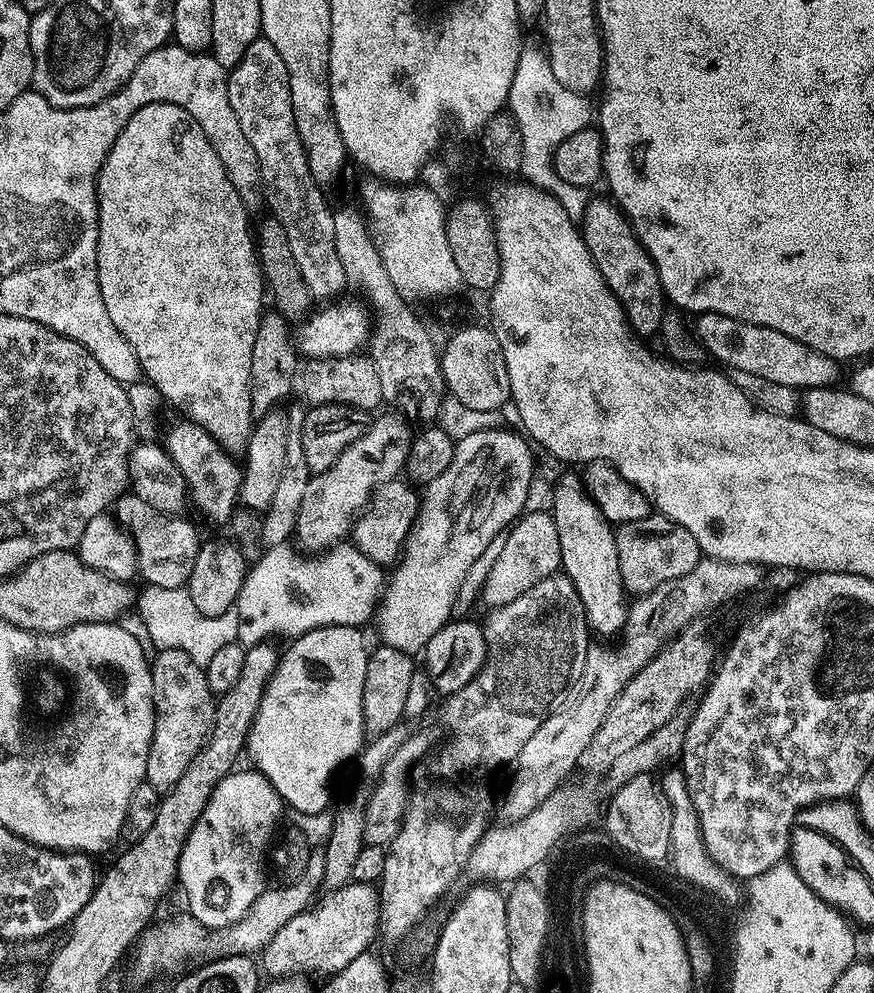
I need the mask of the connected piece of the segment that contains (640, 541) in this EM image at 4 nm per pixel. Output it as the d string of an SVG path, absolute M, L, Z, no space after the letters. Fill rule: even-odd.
M653 514L638 522L621 524L615 529L618 546L618 570L622 574L625 593L643 594L663 583L682 578L697 566L702 553L694 534L686 526L678 526L668 516Z

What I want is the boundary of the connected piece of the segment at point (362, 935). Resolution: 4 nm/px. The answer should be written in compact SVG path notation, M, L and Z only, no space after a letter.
M351 882L345 885L344 888L338 890L337 892L329 892L319 901L320 906L318 908L313 907L311 910L307 912L303 912L302 914L295 915L294 918L290 918L290 921L286 922L286 926L282 926L280 930L278 930L278 934L271 939L271 942L267 945L262 953L262 959L264 959L264 964L262 960L262 966L270 972L269 975L275 977L281 977L285 975L293 975L293 974L309 974L308 972L320 972L322 974L326 974L325 976L334 976L337 972L340 972L346 966L350 964L354 960L354 958L358 957L360 954L367 952L371 949L370 945L375 936L379 935L379 925L380 925L380 897L378 895L377 889L373 887L371 883L368 882Z

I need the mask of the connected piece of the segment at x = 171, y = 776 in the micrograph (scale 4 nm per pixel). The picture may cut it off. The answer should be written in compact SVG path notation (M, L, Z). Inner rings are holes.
M161 648L155 655L150 667L156 721L144 779L163 794L171 790L182 774L186 774L186 766L190 766L203 750L208 735L212 733L218 700L206 682L204 668L182 654L182 650Z

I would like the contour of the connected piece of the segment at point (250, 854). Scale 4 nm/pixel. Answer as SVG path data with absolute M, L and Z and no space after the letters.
M234 770L218 782L180 855L178 884L184 887L187 911L207 928L225 928L238 922L264 893L266 853L277 835L280 811L286 808L272 783L261 772L240 771Z

